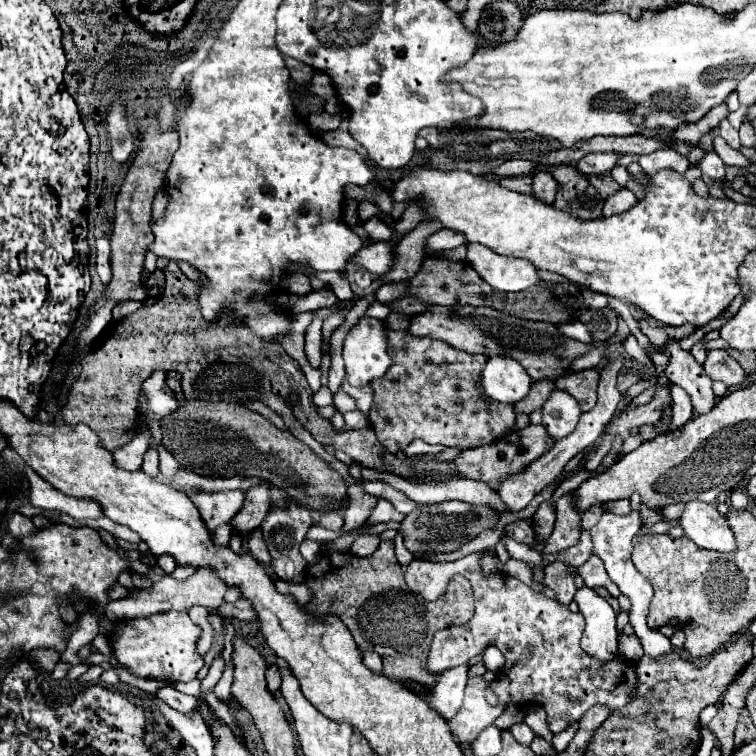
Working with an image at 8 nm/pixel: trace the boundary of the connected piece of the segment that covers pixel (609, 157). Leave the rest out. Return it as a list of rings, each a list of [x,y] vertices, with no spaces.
[[[598,152],[592,156],[584,156],[584,160],[578,162],[578,170],[582,174],[604,174],[618,164],[620,156],[622,154],[618,152]]]

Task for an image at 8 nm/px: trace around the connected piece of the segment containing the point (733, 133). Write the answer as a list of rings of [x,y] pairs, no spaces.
[[[722,120],[722,122],[720,122],[720,136],[722,136],[732,148],[739,149],[741,147],[738,130],[732,128],[728,120]]]

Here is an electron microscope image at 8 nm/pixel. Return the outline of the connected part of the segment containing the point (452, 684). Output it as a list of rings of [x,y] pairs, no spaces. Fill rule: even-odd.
[[[468,664],[444,670],[440,674],[438,684],[426,696],[428,706],[434,712],[438,712],[444,720],[452,720],[462,706],[464,686],[466,686],[466,680],[468,680],[466,672],[468,672]]]

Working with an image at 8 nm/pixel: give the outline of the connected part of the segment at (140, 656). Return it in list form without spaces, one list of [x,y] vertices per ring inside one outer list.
[[[160,612],[148,618],[120,620],[112,624],[108,642],[116,660],[134,676],[140,678],[170,678],[174,682],[190,682],[196,678],[198,670],[204,666],[202,656],[196,652],[196,640],[200,636],[198,626],[190,620],[186,612]]]

